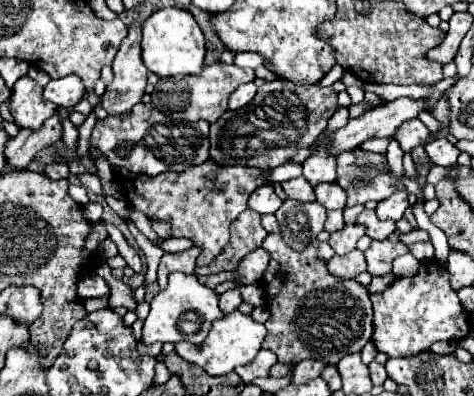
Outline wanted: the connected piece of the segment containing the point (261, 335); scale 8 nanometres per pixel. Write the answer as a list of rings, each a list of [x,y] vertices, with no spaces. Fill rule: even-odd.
[[[233,311],[233,313],[225,315],[223,319],[219,319],[217,323],[213,323],[207,339],[201,343],[201,349],[197,349],[189,341],[181,341],[175,347],[177,347],[179,357],[183,357],[189,363],[199,365],[209,375],[229,375],[231,371],[235,371],[235,367],[247,365],[247,363],[253,361],[253,357],[261,349],[261,343],[265,339],[265,335],[267,335],[267,329],[261,323],[255,323],[249,315]]]

